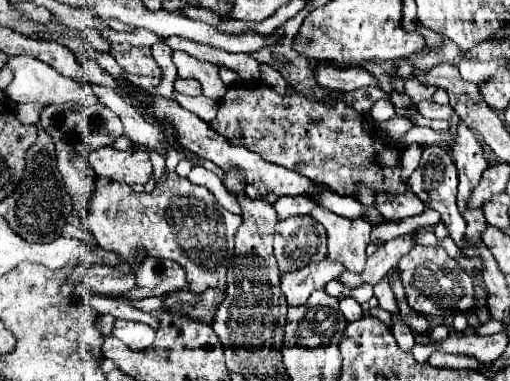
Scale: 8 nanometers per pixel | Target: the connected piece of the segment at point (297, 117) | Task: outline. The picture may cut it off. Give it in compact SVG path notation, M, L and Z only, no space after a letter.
M240 83L234 87L228 87L226 95L220 99L220 109L216 119L210 123L212 129L226 135L234 145L244 145L268 163L282 165L290 171L296 171L316 183L322 183L336 191L338 195L354 195L358 191L358 185L366 185L374 191L374 205L386 219L406 219L412 215L420 215L430 209L426 201L420 201L408 183L402 181L402 155L404 147L390 145L390 143L378 143L378 135L366 135L362 115L346 105L344 101L332 101L322 103L318 99L308 99L300 93L294 95L278 95L270 85L262 83Z

